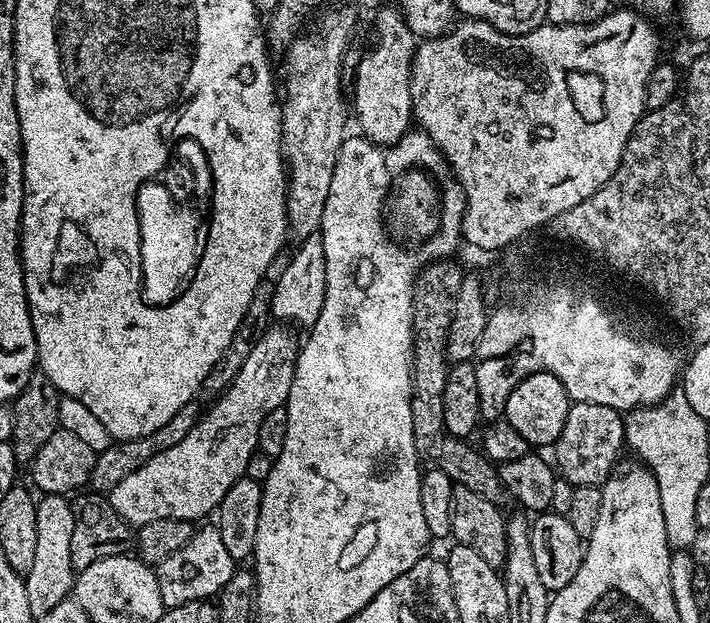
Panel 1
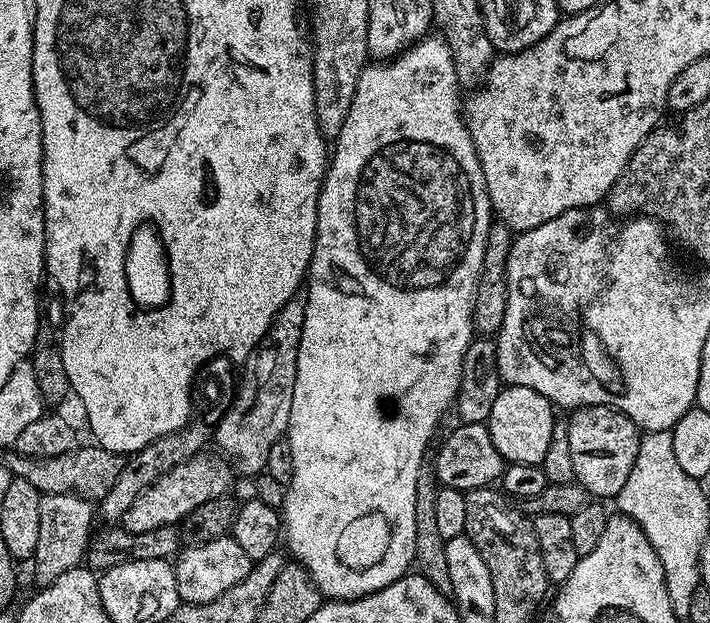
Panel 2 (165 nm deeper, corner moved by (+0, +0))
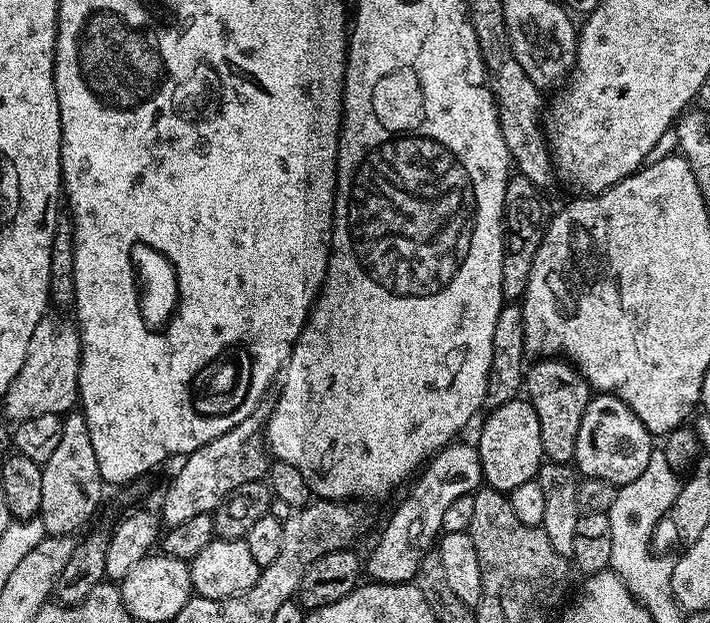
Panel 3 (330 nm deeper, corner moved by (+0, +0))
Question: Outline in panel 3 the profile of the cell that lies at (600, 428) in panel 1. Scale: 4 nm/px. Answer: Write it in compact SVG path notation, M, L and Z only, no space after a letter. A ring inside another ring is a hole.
M596 394L582 414L574 464L581 477L602 478L617 486L629 484L638 478L638 474L642 474L642 470L646 470L646 462L650 462L654 451L652 443L652 433L642 426L638 414L634 414L634 410L630 410L622 398Z

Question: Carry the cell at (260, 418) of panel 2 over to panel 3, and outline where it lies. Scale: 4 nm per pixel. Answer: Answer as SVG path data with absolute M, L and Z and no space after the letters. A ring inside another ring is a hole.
M245 415L232 428L214 442L207 443L190 455L183 457L176 477L164 492L164 505L158 508L158 515L168 528L190 522L194 514L214 513L222 501L240 485L261 481L270 466L268 458L260 454L260 442L251 438L256 432L257 420Z

